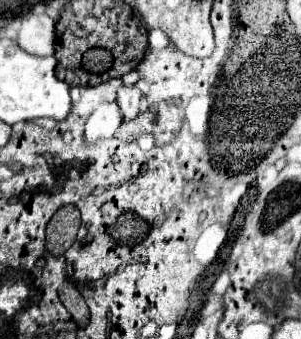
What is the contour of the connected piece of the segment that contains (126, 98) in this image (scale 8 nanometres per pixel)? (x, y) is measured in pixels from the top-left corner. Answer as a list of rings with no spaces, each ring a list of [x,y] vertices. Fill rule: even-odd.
[[[137,86],[119,88],[117,104],[119,104],[125,120],[131,120],[131,118],[135,118],[139,114],[139,100],[141,100],[141,90],[137,90]]]

